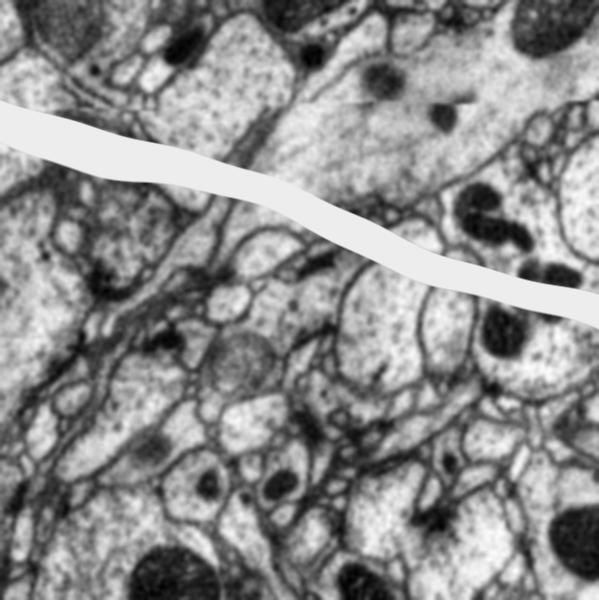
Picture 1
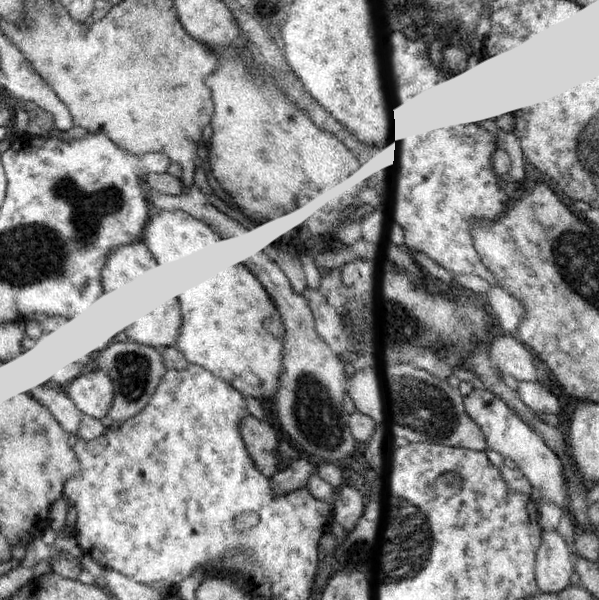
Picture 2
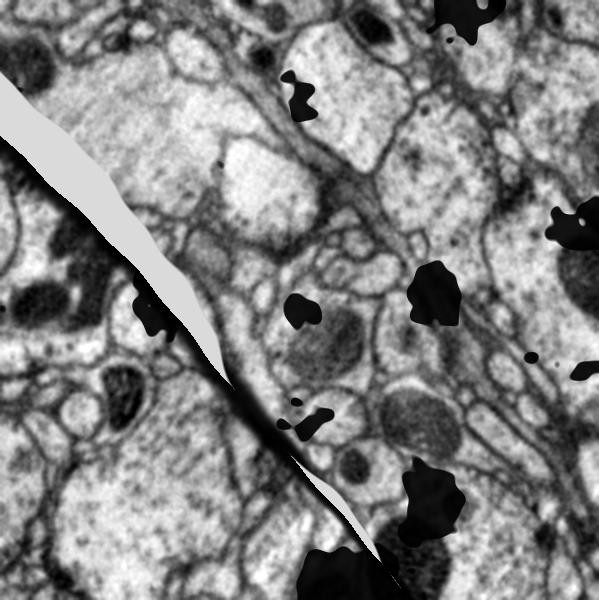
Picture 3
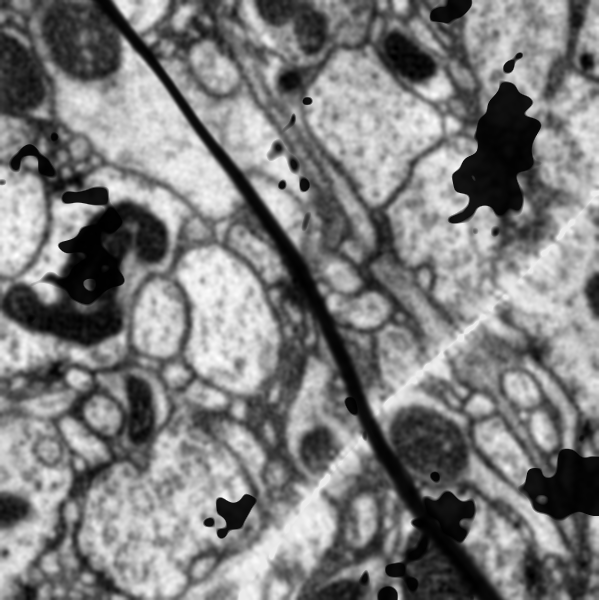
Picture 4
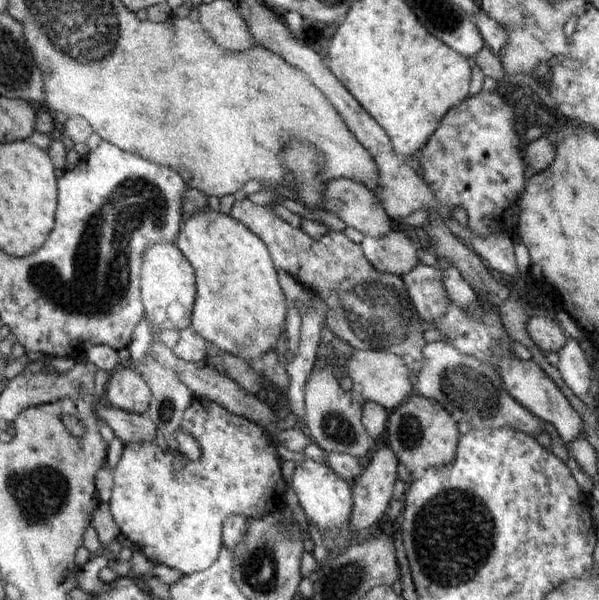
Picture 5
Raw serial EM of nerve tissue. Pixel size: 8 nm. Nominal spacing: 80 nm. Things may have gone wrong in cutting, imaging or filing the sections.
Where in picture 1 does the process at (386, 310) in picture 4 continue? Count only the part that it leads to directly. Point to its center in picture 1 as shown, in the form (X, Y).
(226, 303)

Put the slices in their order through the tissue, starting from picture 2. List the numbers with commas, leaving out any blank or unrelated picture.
2, 3, 4, 5, 1

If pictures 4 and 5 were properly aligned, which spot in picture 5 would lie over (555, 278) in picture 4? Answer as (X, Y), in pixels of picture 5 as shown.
(583, 230)

